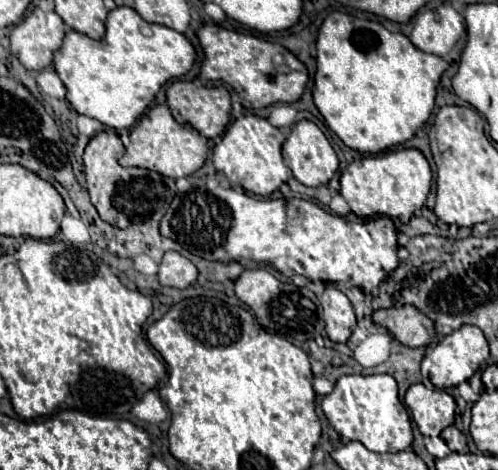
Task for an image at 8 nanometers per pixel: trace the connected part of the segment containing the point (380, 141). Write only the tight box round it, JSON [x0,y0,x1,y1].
[313,12,449,154]

